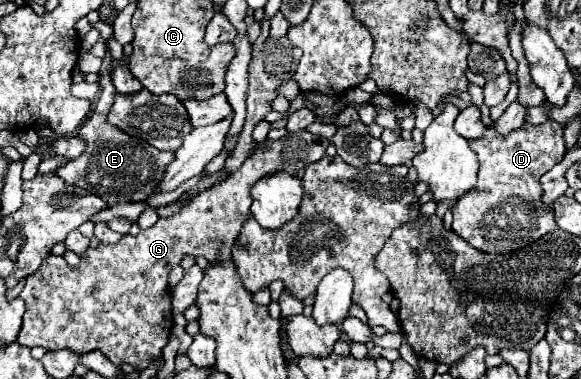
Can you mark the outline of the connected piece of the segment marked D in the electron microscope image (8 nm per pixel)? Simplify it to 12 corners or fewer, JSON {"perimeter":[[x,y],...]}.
{"perimeter":[[557,121],[469,141],[473,193],[453,231],[511,253],[557,229],[541,175],[565,155]]}

